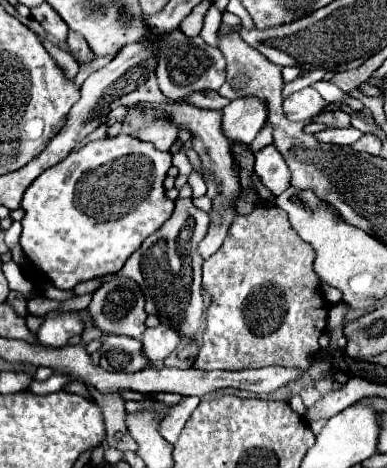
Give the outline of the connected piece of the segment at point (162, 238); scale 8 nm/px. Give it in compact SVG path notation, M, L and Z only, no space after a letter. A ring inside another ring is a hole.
M179 199L175 201L173 215L165 221L165 225L149 235L149 239L143 241L143 245L125 261L125 265L117 273L103 275L99 279L85 281L73 289L75 295L87 295L97 291L103 283L115 279L115 277L127 277L133 279L143 295L145 295L145 311L149 315L159 315L159 321L163 325L169 325L175 329L183 339L195 341L195 335L201 329L203 321L203 295L201 295L201 265L203 257L197 251L199 241L205 237L209 227L209 215L193 205L191 199Z

